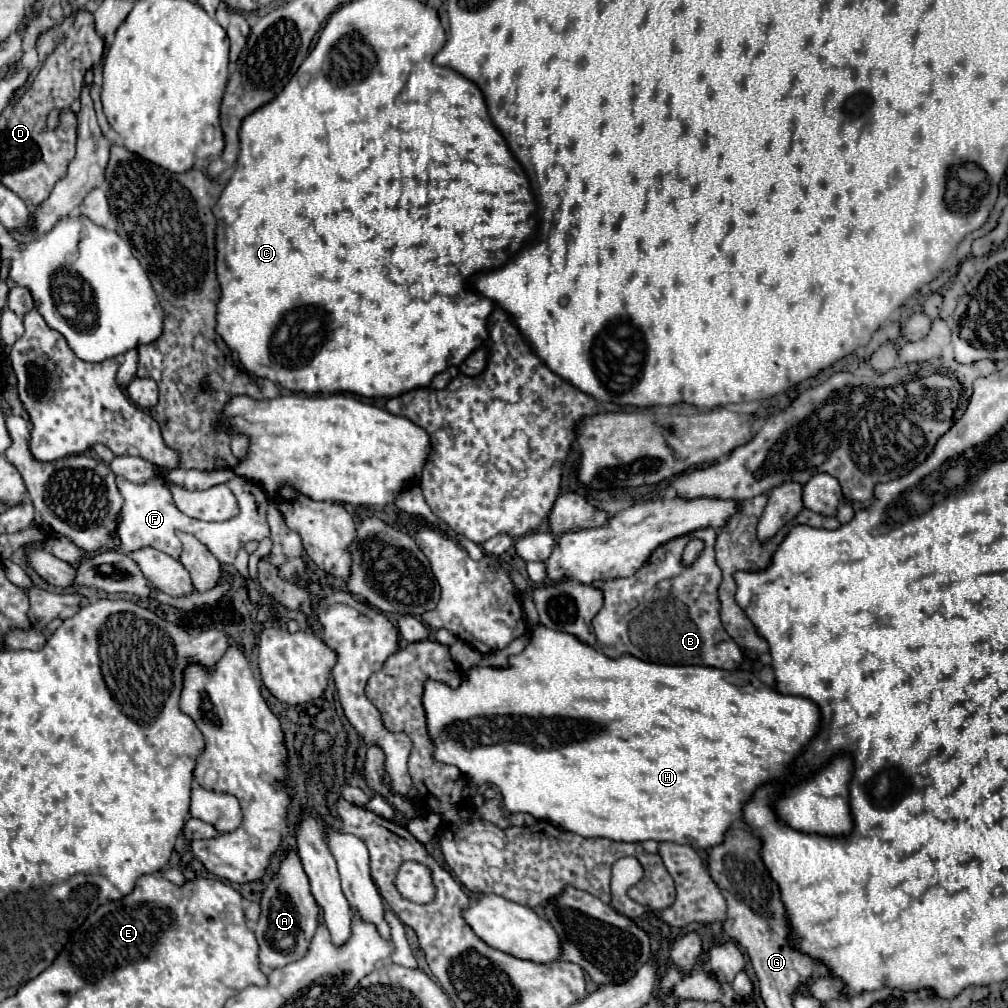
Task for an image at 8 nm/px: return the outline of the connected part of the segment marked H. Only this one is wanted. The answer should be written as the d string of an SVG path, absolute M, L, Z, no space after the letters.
M538 626L526 650L520 656L510 658L508 668L482 668L476 666L464 672L462 684L452 690L442 682L428 680L424 688L424 710L428 718L428 732L436 744L436 760L448 762L466 774L470 784L492 782L510 812L528 812L538 820L548 820L564 830L580 836L602 836L614 842L676 842L688 844L696 850L710 850L724 842L728 828L742 820L742 808L752 798L756 788L772 782L782 782L792 768L792 762L802 756L810 740L820 728L820 708L802 696L780 694L778 690L760 682L752 672L718 670L704 666L664 666L642 662L630 654L616 660L606 658L592 646L582 644L572 634L556 632L546 626Z

